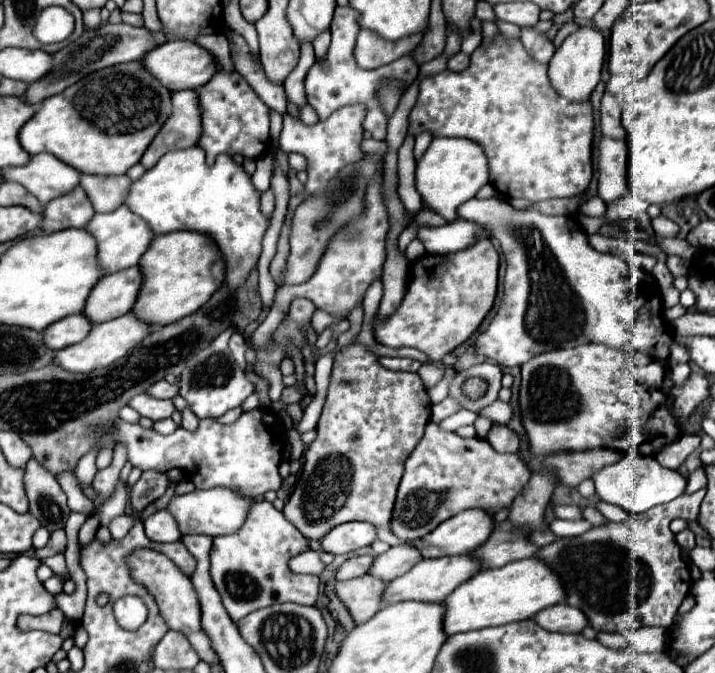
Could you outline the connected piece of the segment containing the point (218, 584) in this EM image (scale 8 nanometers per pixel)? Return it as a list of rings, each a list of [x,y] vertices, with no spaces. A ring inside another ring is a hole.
[[[255,502],[239,532],[213,538],[211,578],[231,620],[237,622],[259,608],[279,602],[313,606],[317,600],[319,578],[313,574],[295,574],[289,568],[289,560],[305,550],[309,550],[309,540],[299,534],[299,530],[287,522],[283,512],[275,510],[271,502]]]

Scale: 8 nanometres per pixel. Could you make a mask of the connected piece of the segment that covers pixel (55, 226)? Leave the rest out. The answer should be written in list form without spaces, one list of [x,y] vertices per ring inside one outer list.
[[[77,186],[75,190],[51,200],[45,204],[43,230],[57,232],[67,228],[85,228],[85,224],[93,218],[95,210],[85,190]]]

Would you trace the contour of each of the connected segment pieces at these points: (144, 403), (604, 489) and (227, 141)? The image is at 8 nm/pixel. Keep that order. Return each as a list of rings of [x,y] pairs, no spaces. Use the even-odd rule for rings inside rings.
[[[139,394],[135,396],[131,402],[129,402],[131,408],[135,408],[141,416],[147,416],[151,420],[163,420],[163,418],[169,418],[175,410],[173,402],[171,400],[159,400],[151,394]]]
[[[627,454],[619,462],[601,468],[593,476],[593,482],[595,492],[603,502],[621,506],[631,514],[641,514],[643,510],[649,510],[657,504],[667,504],[685,494],[687,488],[687,478],[679,470],[661,466],[655,460],[655,456],[639,456],[639,454]]]
[[[217,62],[217,72],[211,82],[195,88],[199,108],[201,108],[201,124],[203,132],[197,142],[199,148],[207,154],[207,164],[213,164],[219,154],[241,154],[243,158],[257,160],[259,156],[269,152],[269,108],[257,98],[251,86],[241,78],[241,74],[225,72]]]

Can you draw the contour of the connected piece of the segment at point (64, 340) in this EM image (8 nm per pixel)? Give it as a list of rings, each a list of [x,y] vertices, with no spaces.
[[[73,314],[59,322],[53,322],[41,334],[43,334],[43,342],[47,342],[51,350],[61,350],[81,342],[89,334],[89,330],[91,330],[91,322],[87,322],[83,314]]]

